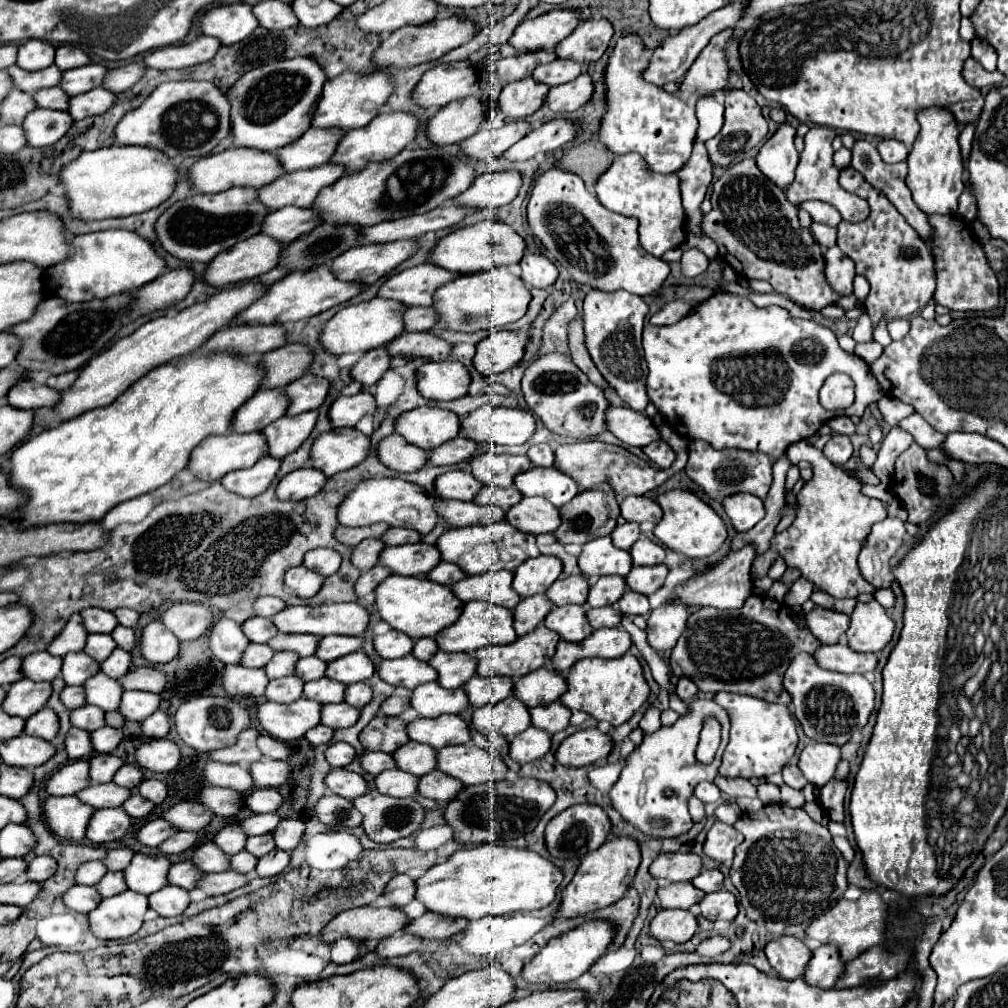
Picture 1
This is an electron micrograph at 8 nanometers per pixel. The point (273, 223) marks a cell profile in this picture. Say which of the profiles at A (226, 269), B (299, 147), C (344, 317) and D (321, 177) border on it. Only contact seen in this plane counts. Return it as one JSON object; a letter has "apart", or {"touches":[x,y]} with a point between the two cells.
{"A":{"touches":[270,238]},"B":"apart","C":"apart","D":{"touches":[292,206]}}

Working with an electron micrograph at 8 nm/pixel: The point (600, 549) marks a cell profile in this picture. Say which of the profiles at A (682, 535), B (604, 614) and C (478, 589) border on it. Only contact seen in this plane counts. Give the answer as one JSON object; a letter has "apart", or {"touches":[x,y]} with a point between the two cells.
{"A":"apart","B":"apart","C":"apart"}

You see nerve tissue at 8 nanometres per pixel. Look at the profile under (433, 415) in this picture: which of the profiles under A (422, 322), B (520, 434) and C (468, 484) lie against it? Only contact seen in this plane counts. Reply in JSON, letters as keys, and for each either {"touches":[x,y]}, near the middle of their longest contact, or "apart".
{"A":"apart","B":{"touches":[460,425]},"C":"apart"}

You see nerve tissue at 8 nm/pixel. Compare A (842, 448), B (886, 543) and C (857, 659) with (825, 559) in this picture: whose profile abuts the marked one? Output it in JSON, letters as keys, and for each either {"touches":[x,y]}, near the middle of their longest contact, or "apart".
{"A":{"touches":[828,459]},"B":{"touches":[859,552]},"C":"apart"}

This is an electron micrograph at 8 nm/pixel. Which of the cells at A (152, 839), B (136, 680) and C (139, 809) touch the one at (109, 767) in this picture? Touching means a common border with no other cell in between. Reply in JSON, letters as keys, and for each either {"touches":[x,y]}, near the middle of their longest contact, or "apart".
{"A":"apart","B":"apart","C":"apart"}

